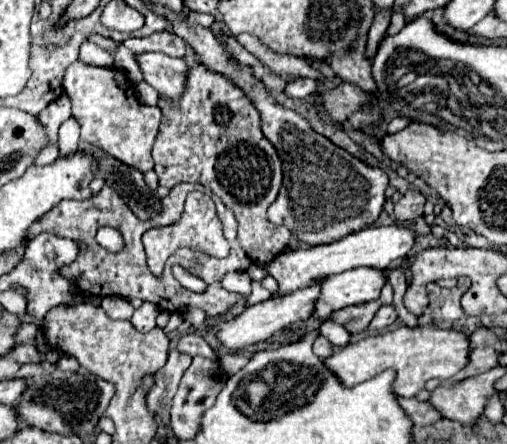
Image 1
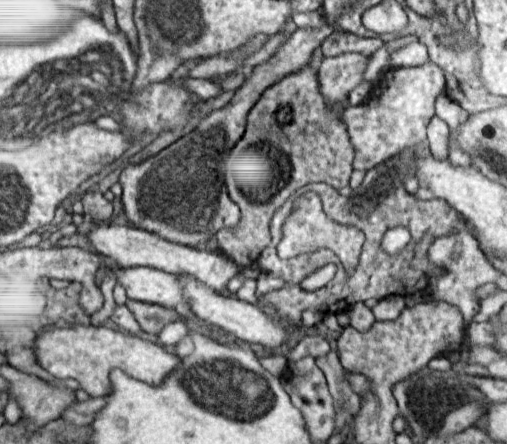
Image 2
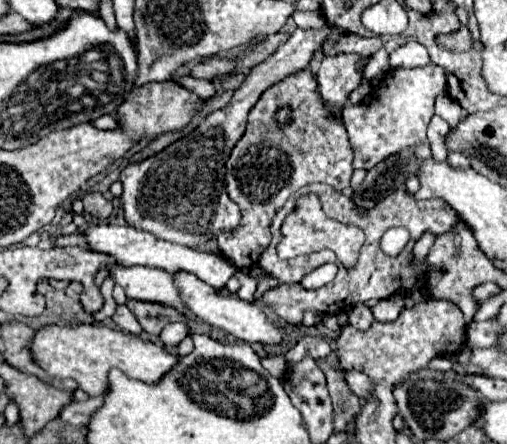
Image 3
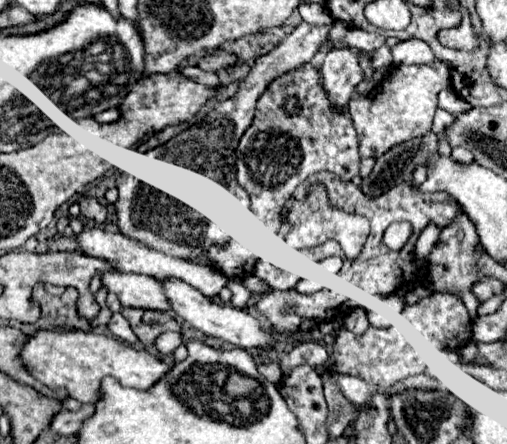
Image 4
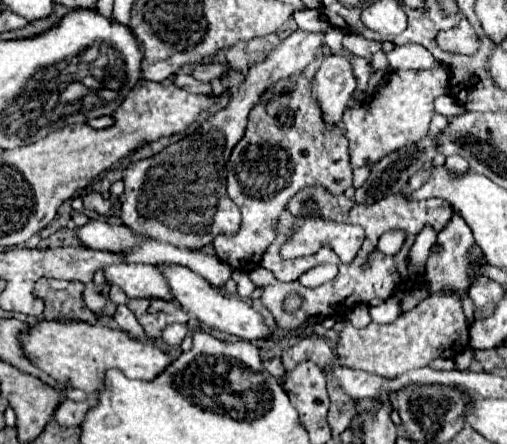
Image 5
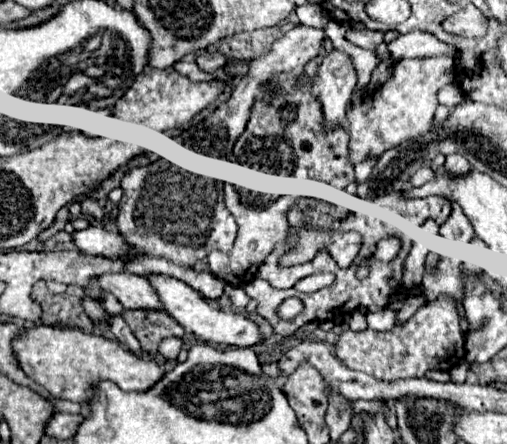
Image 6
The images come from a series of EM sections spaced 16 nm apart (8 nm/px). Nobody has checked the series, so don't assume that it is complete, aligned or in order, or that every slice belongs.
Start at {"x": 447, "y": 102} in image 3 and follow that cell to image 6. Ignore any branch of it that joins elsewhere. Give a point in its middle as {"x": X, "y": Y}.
{"x": 452, "y": 96}

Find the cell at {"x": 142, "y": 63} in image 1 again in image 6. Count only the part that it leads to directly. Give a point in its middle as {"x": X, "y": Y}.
{"x": 338, "y": 79}

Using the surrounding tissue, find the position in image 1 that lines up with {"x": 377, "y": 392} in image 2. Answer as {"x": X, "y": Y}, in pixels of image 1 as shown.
{"x": 129, "y": 392}

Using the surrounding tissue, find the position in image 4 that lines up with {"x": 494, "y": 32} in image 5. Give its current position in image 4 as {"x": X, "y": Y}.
{"x": 496, "y": 29}

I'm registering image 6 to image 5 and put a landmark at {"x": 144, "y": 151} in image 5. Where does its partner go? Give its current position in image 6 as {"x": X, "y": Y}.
{"x": 141, "y": 159}

